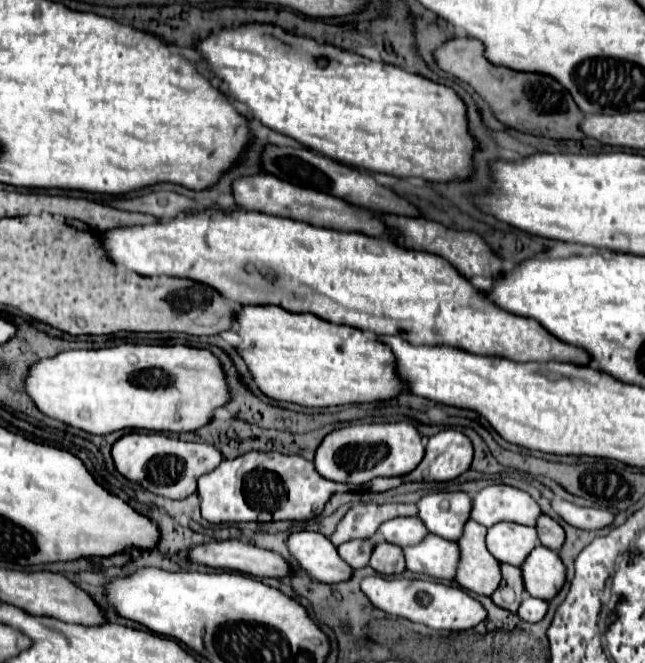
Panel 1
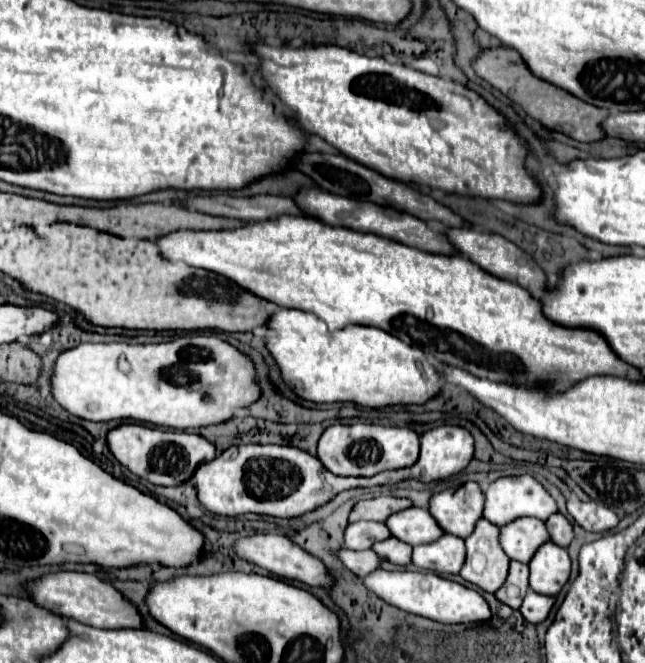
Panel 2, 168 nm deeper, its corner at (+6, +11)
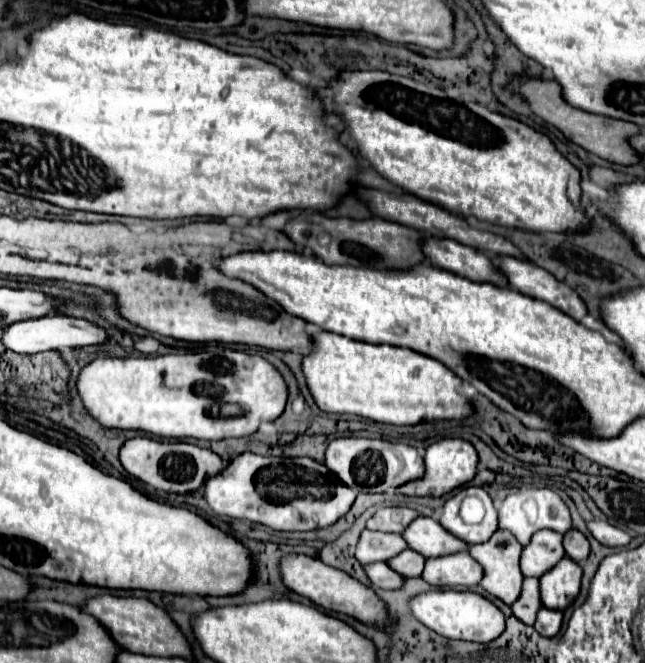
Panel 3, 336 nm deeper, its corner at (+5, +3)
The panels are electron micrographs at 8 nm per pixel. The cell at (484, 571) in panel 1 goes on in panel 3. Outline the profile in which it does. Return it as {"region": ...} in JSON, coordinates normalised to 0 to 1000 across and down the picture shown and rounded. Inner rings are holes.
{"region":[[[769,799],[769,802],[760,808],[760,814],[747,817],[747,821],[735,821],[735,824],[726,827],[726,836],[729,836],[735,845],[741,845],[741,851],[747,851],[747,860],[750,860],[750,869],[747,869],[747,875],[744,875],[744,884],[747,884],[757,896],[775,902],[775,905],[778,905],[781,911],[788,911],[788,914],[803,902],[803,896],[806,896],[806,890],[809,890],[809,872],[812,872],[812,869],[809,869],[806,854],[803,854],[806,833],[809,833],[809,821],[806,821],[788,799]]]}

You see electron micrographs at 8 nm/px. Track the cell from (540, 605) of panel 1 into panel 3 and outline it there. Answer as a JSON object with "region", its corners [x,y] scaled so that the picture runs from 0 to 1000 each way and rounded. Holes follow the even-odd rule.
{"region":[[[837,917],[828,947],[831,953],[837,953],[840,959],[862,959],[865,950],[871,944],[871,923],[868,920],[853,920],[853,917]]]}

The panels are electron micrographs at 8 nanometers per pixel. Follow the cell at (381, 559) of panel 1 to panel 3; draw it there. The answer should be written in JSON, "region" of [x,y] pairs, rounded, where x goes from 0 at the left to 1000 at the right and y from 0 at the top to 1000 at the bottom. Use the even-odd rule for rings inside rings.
{"region":[[[626,830],[617,839],[611,839],[611,845],[598,848],[611,863],[617,863],[626,872],[639,872],[639,869],[651,869],[657,860],[657,839],[642,833],[642,830]]]}

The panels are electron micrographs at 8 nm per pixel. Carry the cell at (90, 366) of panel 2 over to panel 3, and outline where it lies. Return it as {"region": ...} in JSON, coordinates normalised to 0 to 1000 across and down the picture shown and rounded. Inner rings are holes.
{"region":[[[332,522],[319,531],[217,537],[217,540],[149,540],[133,549],[118,573],[124,603],[136,624],[161,646],[229,649],[248,661],[344,664],[372,661],[400,649],[403,637],[428,633],[443,612],[443,579],[434,561],[406,537]]]}

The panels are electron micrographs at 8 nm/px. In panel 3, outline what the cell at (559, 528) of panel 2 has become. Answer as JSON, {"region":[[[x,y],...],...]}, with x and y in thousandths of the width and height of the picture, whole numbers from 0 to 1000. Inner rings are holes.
{"region":[[[890,796],[874,805],[874,817],[871,817],[871,821],[874,821],[878,839],[887,842],[887,845],[893,845],[893,848],[909,845],[912,833],[915,833],[915,821],[912,821],[909,808],[905,808],[902,802],[890,799]]]}

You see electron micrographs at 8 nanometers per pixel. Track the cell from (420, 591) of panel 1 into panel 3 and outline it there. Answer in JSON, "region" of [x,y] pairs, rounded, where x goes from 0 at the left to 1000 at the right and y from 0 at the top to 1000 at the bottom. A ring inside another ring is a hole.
{"region":[[[667,890],[636,902],[636,920],[657,944],[691,962],[729,965],[729,968],[760,968],[781,953],[781,926],[750,899],[735,893],[710,890]]]}

